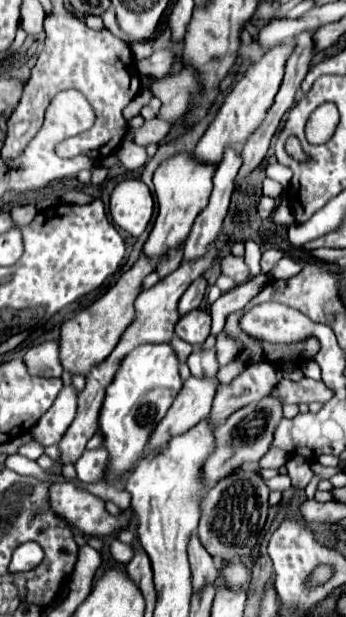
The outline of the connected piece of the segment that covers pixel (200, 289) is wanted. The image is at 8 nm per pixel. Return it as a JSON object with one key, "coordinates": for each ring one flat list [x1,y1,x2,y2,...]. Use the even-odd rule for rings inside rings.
{"coordinates":[[200,277,200,279,194,281,194,283,188,287,188,291,185,291,184,295,182,295,182,299,180,299,180,303,178,303,178,313,180,313,180,315,186,315,186,313,198,309,202,302,204,291,206,291,206,281,204,281,204,277]]}

